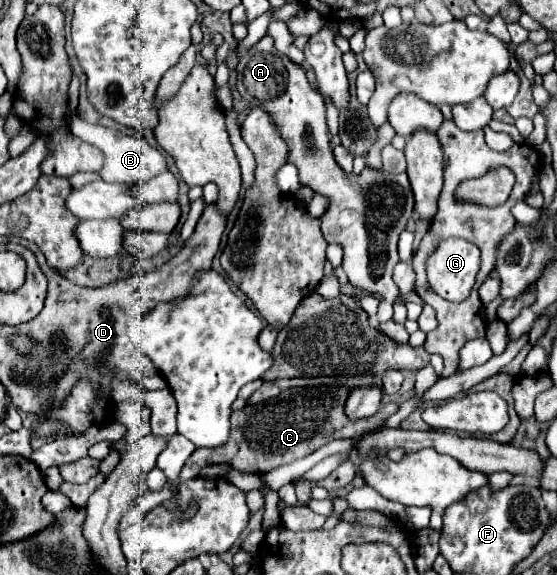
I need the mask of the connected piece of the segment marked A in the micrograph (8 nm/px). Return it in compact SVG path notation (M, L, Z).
M265 35L253 49L247 49L245 53L239 55L237 71L239 71L237 91L253 107L263 107L263 111L267 111L273 125L279 129L279 135L283 137L283 141L289 147L287 163L293 163L299 169L299 183L311 187L317 195L327 197L327 211L319 219L321 231L329 243L337 243L343 247L343 251L345 251L343 269L347 273L349 283L357 289L363 289L369 295L375 295L377 299L382 297L378 306L378 316L382 319L382 323L390 320L393 317L393 302L395 303L400 294L391 279L393 267L399 261L397 241L399 241L399 233L405 229L405 225L413 213L413 191L411 191L407 175L405 173L391 175L391 173L385 173L383 169L371 169L371 167L365 167L359 175L353 175L353 173L345 173L337 165L337 161L333 157L331 135L327 129L323 97L309 83L307 69L303 65L297 65L291 59L279 55L275 51L275 45L271 43L269 35Z

